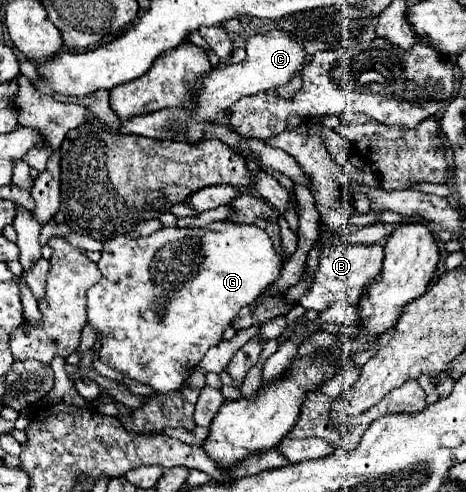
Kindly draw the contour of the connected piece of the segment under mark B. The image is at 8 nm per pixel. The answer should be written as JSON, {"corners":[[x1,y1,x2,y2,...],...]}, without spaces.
{"corners":[[328,243,322,247,320,265,314,275,314,283,298,303,304,309,314,309,314,311,326,311,328,307,332,307,338,301,348,301,350,305,356,305,362,299,364,291,380,275,382,261,384,261,384,247,382,245]]}

